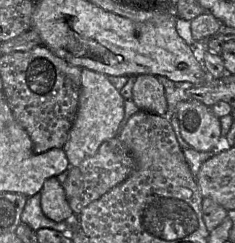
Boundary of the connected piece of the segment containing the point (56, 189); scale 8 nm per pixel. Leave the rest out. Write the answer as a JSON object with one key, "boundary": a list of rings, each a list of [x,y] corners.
{"boundary":[[[56,177],[48,178],[40,191],[43,214],[54,222],[71,221],[74,227],[74,212],[70,208],[63,185]]]}

